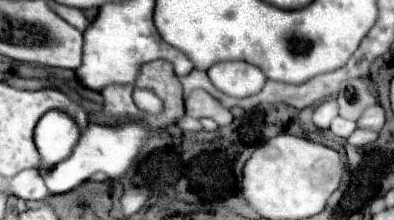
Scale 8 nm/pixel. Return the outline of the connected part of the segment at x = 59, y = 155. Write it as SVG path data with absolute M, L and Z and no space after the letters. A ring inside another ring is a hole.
M51 110L41 118L37 124L35 142L41 154L41 162L61 162L65 160L73 146L77 144L77 138L81 134L81 128L73 118L63 110Z

